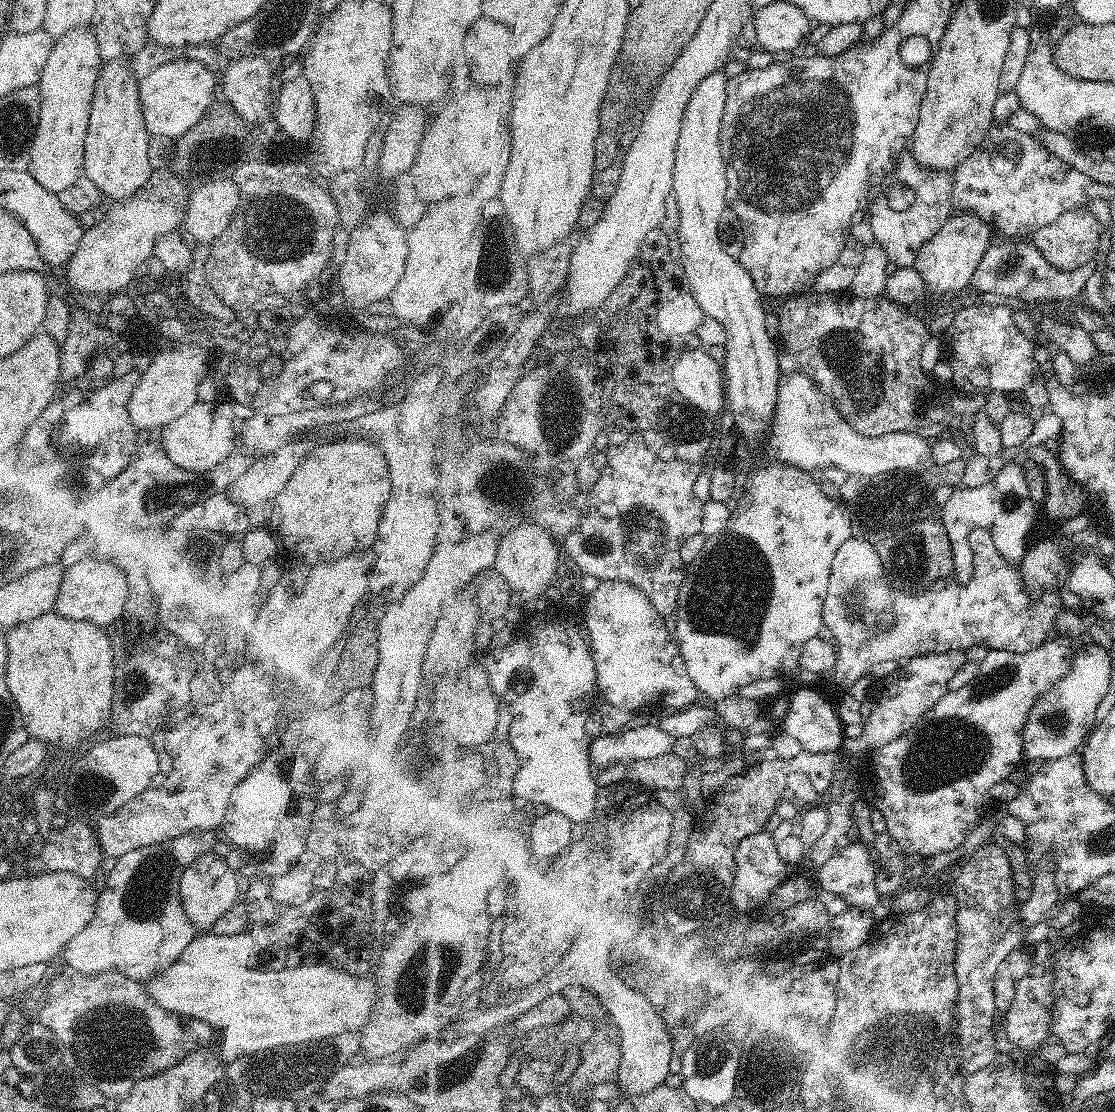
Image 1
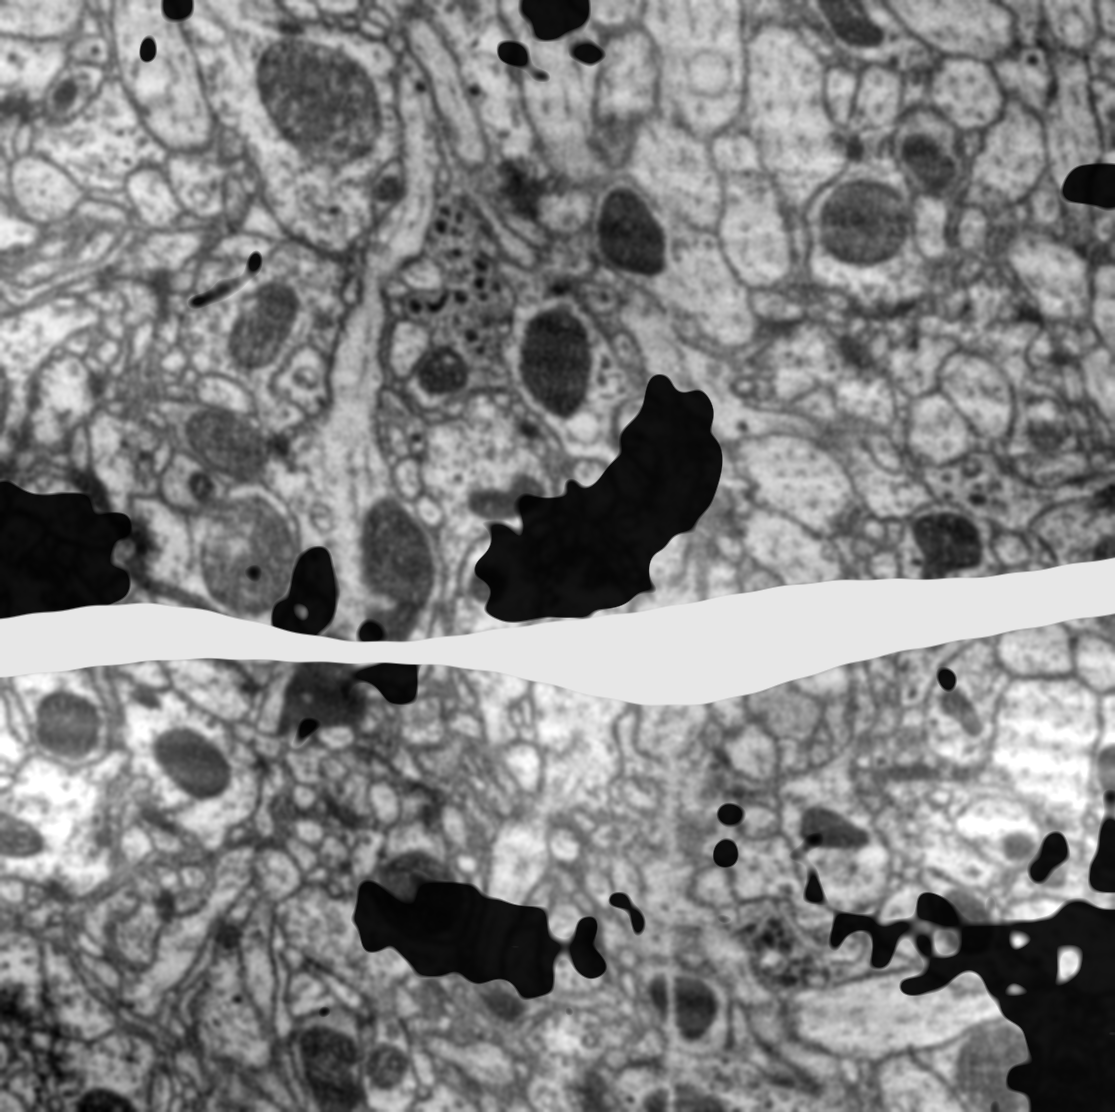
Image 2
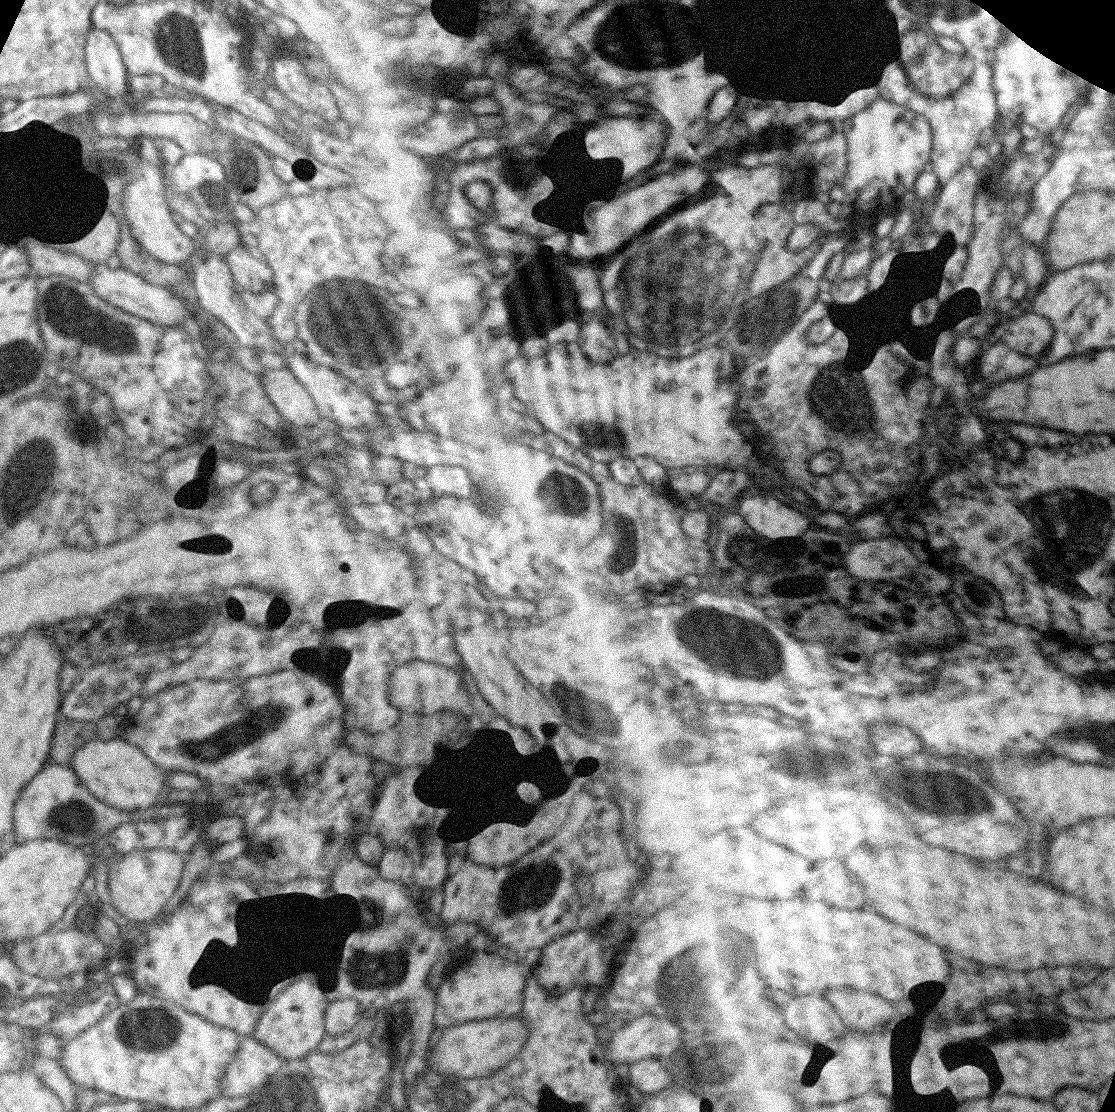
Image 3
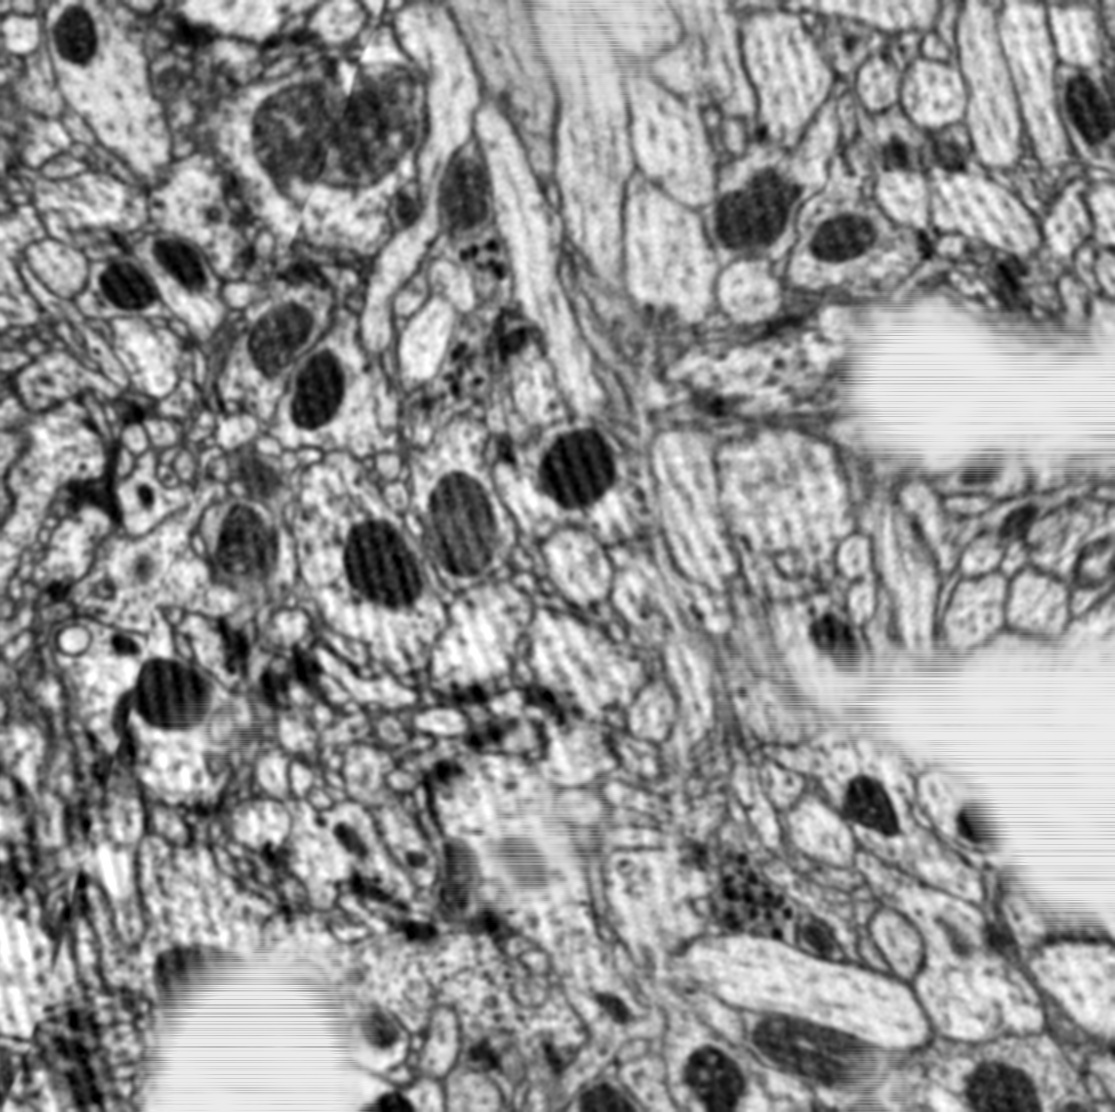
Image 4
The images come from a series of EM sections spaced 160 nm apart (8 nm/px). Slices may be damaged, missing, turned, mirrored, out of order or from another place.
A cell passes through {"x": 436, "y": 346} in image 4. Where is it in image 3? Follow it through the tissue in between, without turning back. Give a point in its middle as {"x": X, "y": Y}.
{"x": 768, "y": 517}

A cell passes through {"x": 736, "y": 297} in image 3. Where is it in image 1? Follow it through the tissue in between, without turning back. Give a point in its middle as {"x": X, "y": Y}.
{"x": 874, "y": 625}

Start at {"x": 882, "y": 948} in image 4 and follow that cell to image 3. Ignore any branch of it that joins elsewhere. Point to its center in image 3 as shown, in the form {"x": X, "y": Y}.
{"x": 113, "y": 775}

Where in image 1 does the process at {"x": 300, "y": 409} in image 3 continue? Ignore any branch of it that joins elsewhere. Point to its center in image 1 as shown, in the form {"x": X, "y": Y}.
{"x": 646, "y": 1049}

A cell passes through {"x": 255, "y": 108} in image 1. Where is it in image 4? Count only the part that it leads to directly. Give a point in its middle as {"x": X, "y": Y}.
{"x": 879, "y": 84}

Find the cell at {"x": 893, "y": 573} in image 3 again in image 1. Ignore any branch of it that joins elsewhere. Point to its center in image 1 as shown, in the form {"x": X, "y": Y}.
{"x": 678, "y": 318}

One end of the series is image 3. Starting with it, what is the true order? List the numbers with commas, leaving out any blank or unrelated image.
3, 2, 1, 4

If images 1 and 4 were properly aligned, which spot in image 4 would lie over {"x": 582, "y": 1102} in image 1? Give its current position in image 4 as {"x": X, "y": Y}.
{"x": 505, "y": 1057}

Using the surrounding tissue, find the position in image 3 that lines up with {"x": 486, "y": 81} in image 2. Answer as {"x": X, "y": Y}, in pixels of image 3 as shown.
{"x": 1051, "y": 715}

